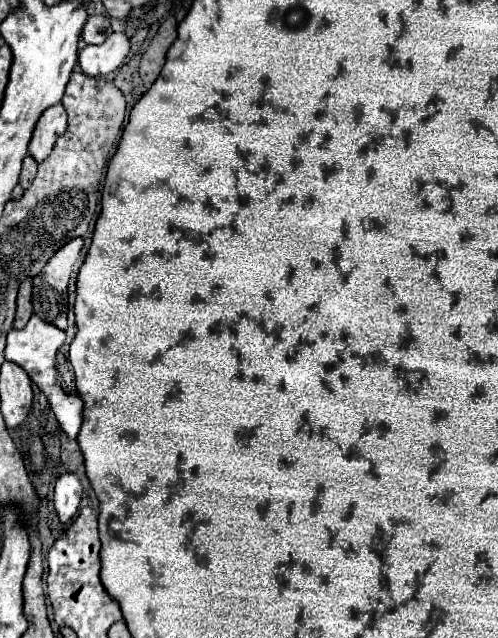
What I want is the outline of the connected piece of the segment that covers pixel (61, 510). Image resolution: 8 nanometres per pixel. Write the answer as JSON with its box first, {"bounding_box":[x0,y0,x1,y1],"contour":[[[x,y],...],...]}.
{"bounding_box":[54,473,82,523],"contour":[[[64,473],[56,481],[54,489],[54,509],[58,513],[60,523],[70,523],[80,507],[80,497],[82,497],[82,483],[78,475],[74,473]]]}

